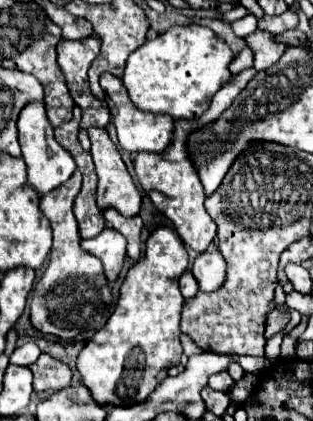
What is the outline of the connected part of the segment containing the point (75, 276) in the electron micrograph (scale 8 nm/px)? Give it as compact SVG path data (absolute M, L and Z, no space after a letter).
M79 169L59 185L57 189L41 197L41 211L53 227L53 247L49 253L49 265L43 277L37 281L31 297L31 323L45 335L57 335L59 339L71 341L87 331L99 331L113 313L113 293L103 273L103 265L97 257L81 247L79 225L73 215L73 201L81 189Z

